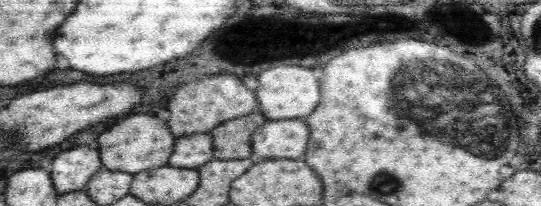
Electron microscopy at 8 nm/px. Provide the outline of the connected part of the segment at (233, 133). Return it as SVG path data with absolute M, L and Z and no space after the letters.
M258 112L250 113L250 116L242 116L238 120L228 120L222 126L212 129L208 133L214 140L214 154L218 160L234 160L234 158L250 158L252 156L252 144L250 136L252 132L265 124L267 118Z

